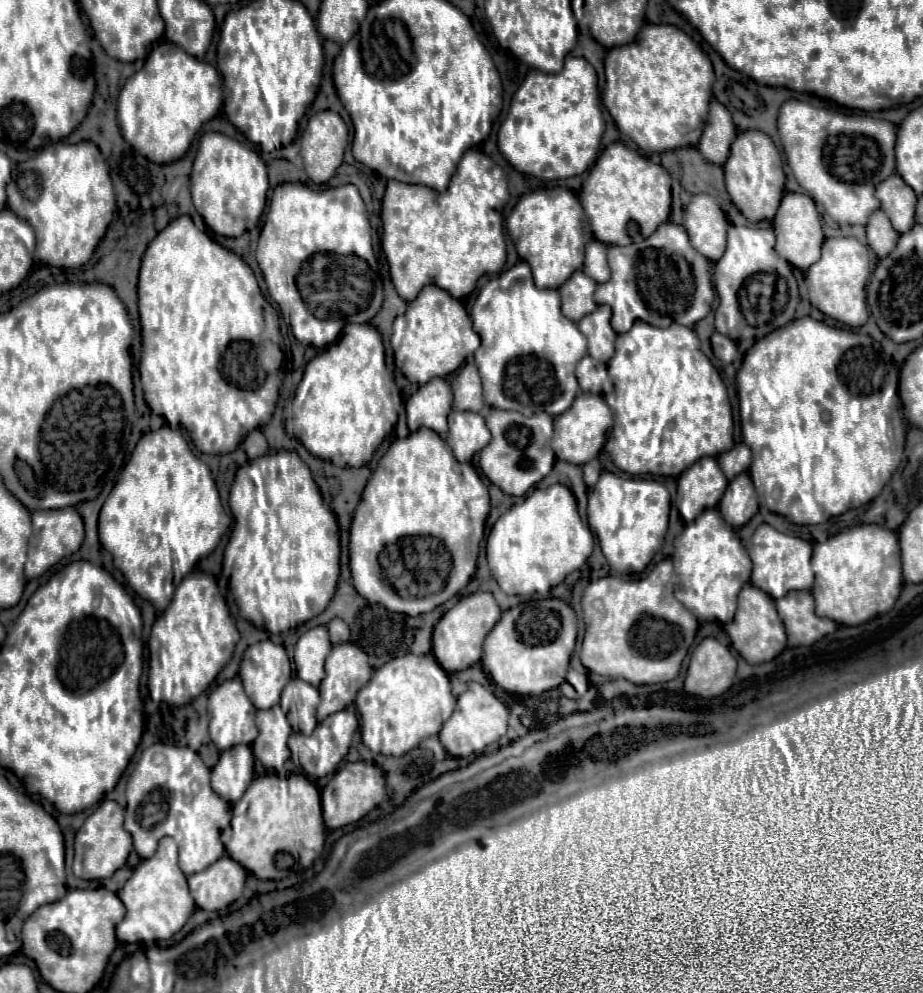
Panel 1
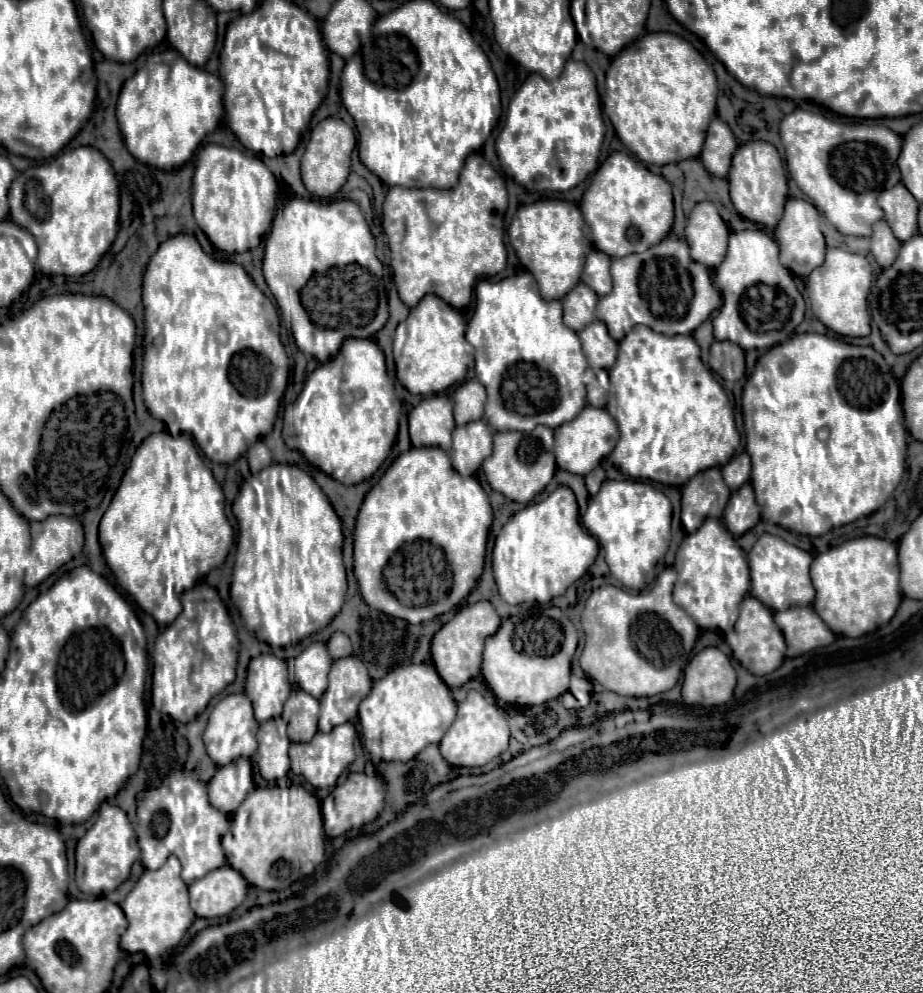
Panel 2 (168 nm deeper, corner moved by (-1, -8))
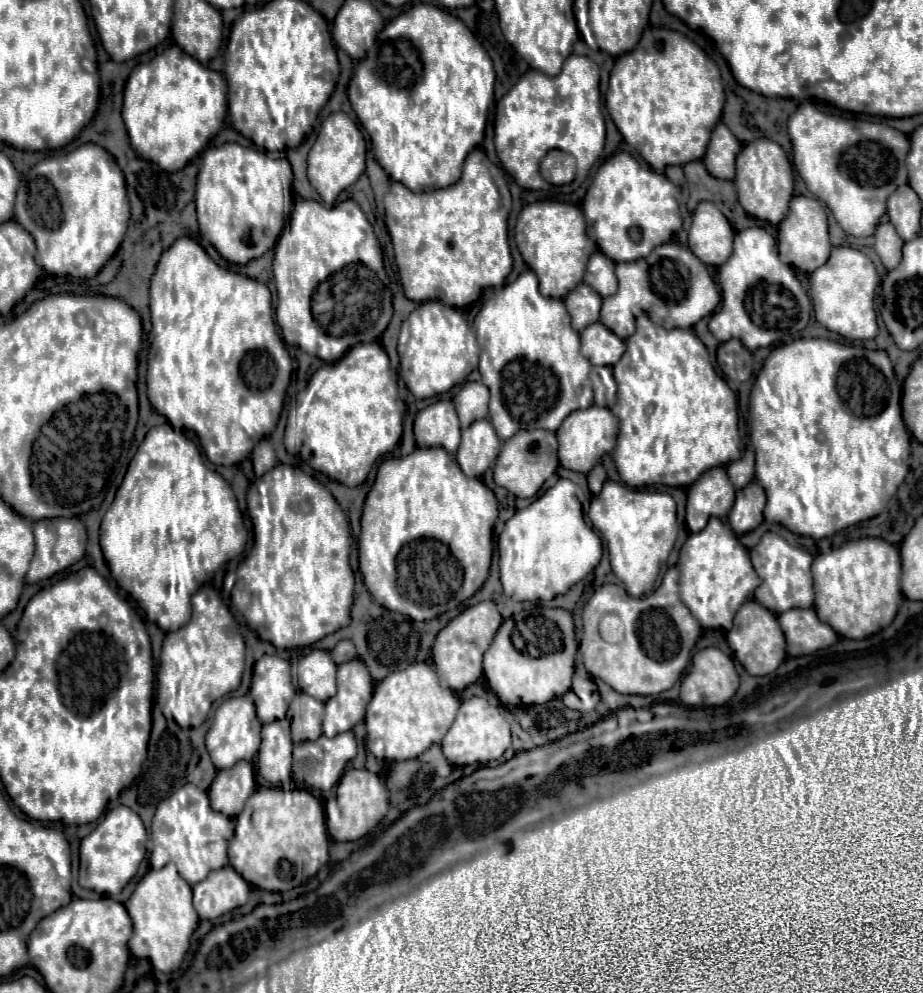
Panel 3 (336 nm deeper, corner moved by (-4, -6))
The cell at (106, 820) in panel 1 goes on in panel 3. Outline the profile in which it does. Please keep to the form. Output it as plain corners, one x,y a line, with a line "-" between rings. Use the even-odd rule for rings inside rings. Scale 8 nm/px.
124,805
108,811
98,827
80,843
80,885
100,895
118,895
136,875
138,865
146,855
146,841
148,833
138,813

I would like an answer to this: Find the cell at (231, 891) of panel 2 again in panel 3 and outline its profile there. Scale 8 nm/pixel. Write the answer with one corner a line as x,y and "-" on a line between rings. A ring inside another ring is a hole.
226,865
194,885
194,907
200,919
216,919
242,907
248,901
248,893
248,883
234,871
234,867

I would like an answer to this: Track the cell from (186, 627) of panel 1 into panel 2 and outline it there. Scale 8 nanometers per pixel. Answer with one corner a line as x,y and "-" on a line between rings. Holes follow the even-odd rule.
197,585
191,591
185,591
181,601
183,601
183,613
169,627
165,627
165,631
155,641
151,701
152,707
159,713
168,715
175,721
189,723
207,707
211,697
219,695
229,683
233,683
239,645
235,639
235,631
231,627
233,623
215,589
211,589
209,585

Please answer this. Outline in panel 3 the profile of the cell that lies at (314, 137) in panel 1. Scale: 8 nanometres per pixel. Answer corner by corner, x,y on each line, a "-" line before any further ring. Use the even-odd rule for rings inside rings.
332,113
320,127
316,143
308,153
308,179
310,185
320,193
322,201
332,205
334,199
350,187
366,163
366,141
358,129
358,125
346,113

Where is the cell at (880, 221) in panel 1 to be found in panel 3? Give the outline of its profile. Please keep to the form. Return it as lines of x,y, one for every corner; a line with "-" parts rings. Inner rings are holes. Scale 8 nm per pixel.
880,223
878,225
874,251
878,253
880,261
884,263
884,267
888,271
898,267
898,263
902,259
902,245
904,245
904,241
898,237
896,229
892,227
892,223

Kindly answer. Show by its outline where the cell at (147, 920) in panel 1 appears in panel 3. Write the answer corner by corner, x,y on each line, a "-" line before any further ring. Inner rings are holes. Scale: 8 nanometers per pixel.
168,863
162,869
150,869
124,905
134,923
128,941
132,956
150,959
154,969
162,973
176,971
190,947
190,935
198,925
198,915
192,907
192,887
180,877
176,865

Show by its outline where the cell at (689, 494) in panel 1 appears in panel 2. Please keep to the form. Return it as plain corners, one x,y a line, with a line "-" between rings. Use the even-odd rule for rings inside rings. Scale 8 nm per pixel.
717,467
697,473
681,489
681,521
683,521
685,531
687,533
697,531
707,517
721,517
727,501
729,501
729,487
723,483
721,471

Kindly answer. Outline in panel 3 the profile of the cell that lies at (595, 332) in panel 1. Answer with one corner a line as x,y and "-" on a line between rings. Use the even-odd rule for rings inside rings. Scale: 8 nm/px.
592,323
580,333
582,355
592,365
614,365
624,353
624,341
608,331
602,323

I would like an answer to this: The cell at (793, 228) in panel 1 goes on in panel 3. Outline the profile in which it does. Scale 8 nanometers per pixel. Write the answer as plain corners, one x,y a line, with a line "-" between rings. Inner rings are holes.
796,195
790,203
788,217
780,223
778,229
778,247
780,247
780,259
784,263
796,267
802,273
812,273
816,267
822,267
828,261
830,255
830,241
828,241
828,221
824,207
810,197

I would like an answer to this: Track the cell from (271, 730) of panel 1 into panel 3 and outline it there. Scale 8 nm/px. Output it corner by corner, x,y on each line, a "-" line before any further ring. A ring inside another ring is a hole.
278,719
262,725
262,745
258,755
258,773
270,781
290,787
292,771
292,739
290,739
290,721

